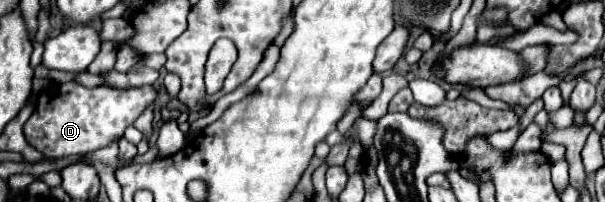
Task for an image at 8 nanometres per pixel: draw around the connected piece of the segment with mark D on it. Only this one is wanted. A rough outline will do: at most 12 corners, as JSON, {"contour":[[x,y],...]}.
{"contour":[[63,83],[23,127],[49,159],[123,137],[157,101],[155,85]]}

